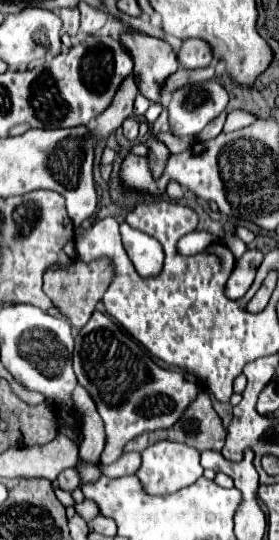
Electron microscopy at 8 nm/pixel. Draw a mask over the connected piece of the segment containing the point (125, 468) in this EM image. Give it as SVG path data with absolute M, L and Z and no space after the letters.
M125 452L117 462L109 464L109 466L101 466L101 472L109 478L117 478L117 476L125 476L125 474L135 474L137 466L141 466L139 452Z

